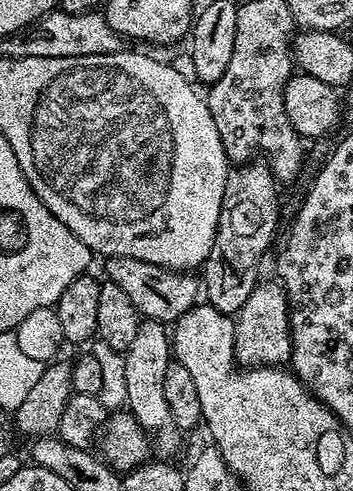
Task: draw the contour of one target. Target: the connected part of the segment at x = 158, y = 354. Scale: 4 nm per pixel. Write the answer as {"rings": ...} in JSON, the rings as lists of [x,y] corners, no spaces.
{"rings":[[[140,321],[137,336],[133,336],[133,344],[129,344],[123,358],[128,393],[126,409],[137,420],[137,424],[141,424],[141,428],[146,430],[153,439],[154,453],[163,460],[174,459],[173,456],[178,452],[184,435],[169,416],[169,404],[165,401],[165,392],[163,391],[165,368],[173,360],[173,342],[169,337],[168,327],[161,322]]]}

